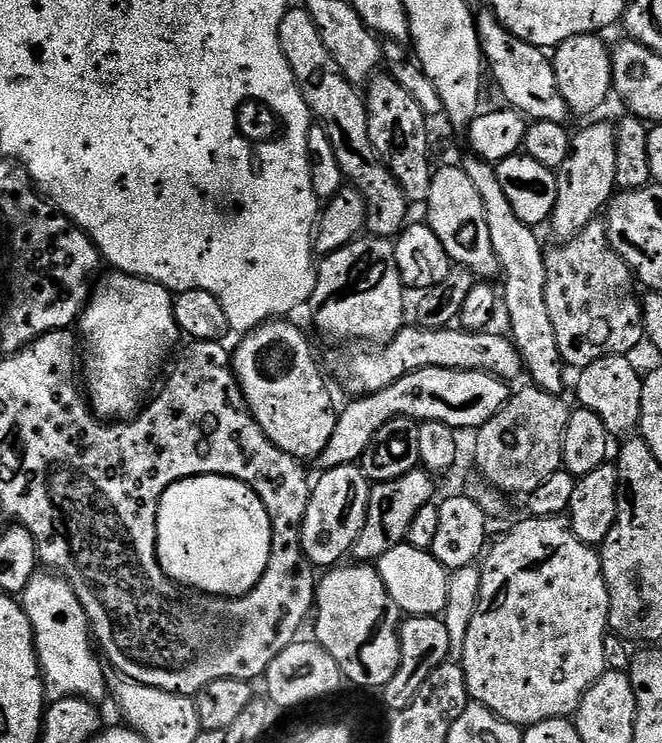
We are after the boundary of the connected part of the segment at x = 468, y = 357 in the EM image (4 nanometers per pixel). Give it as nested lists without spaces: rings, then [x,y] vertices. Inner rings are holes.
[[[405,326],[400,329],[398,335],[383,344],[369,344],[367,342],[347,343],[341,352],[336,352],[332,356],[332,376],[331,379],[341,384],[349,393],[349,397],[369,396],[378,390],[386,390],[394,382],[406,378],[406,374],[414,374],[423,368],[441,368],[442,370],[478,370],[479,372],[489,372],[490,375],[498,377],[505,382],[513,382],[519,376],[525,375],[526,369],[524,360],[520,357],[520,351],[507,335],[499,336],[493,330],[482,332],[466,332],[459,326],[449,326],[447,328],[422,328],[419,326]]]

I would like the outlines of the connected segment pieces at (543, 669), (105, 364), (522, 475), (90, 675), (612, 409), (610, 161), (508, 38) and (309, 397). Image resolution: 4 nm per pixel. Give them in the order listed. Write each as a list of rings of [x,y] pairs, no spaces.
[[[567,515],[562,516],[532,516],[527,518],[521,524],[516,524],[496,545],[493,543],[491,547],[487,549],[486,555],[482,560],[482,567],[480,573],[482,574],[482,586],[480,587],[480,597],[478,598],[478,606],[476,607],[476,613],[474,618],[470,618],[470,630],[466,630],[466,646],[464,647],[464,658],[462,661],[462,667],[466,674],[466,686],[468,687],[469,697],[475,703],[481,704],[489,708],[494,714],[498,714],[498,718],[502,718],[506,722],[511,724],[519,724],[521,726],[527,726],[530,724],[537,724],[538,722],[546,722],[547,720],[562,720],[565,718],[575,717],[576,711],[580,708],[582,698],[586,694],[586,690],[590,690],[590,686],[594,686],[594,682],[598,682],[598,678],[608,668],[606,662],[606,642],[604,641],[610,634],[608,627],[608,611],[610,610],[610,594],[608,593],[608,587],[604,581],[604,571],[600,565],[600,553],[591,544],[583,544],[580,539],[576,536],[576,533],[572,531],[571,524],[568,523]]]
[[[112,270],[109,273],[109,276],[101,275],[95,281],[78,321],[78,336],[82,341],[82,380],[97,416],[108,422],[127,422],[145,407],[149,399],[148,391],[164,359],[171,354],[172,347],[182,340],[182,333],[174,318],[174,296],[167,288],[152,280],[127,276],[125,272]]]
[[[535,386],[527,387],[522,389],[517,396],[516,393],[509,395],[507,404],[498,410],[498,414],[494,414],[494,418],[490,418],[490,422],[486,422],[475,433],[476,468],[480,472],[484,472],[483,479],[488,484],[503,494],[510,494],[510,492],[527,494],[538,490],[538,486],[542,486],[542,482],[546,482],[546,478],[550,478],[550,474],[561,471],[564,463],[562,442],[568,425],[570,404],[560,400],[564,398],[559,395],[543,392]]]
[[[52,570],[36,571],[30,582],[26,582],[22,603],[34,633],[36,657],[40,663],[40,676],[44,680],[45,697],[49,701],[65,700],[71,696],[93,702],[107,701],[109,695],[104,677],[105,665],[94,647],[86,610],[82,610],[78,594],[74,594],[63,575]]]
[[[607,356],[598,358],[590,366],[579,369],[576,380],[576,396],[579,407],[594,410],[602,418],[602,426],[613,436],[624,438],[637,427],[642,410],[642,372],[631,364],[628,356]]]
[[[596,122],[585,123],[588,125],[580,133],[575,133],[572,136],[570,154],[566,154],[566,162],[562,162],[562,166],[555,169],[556,181],[558,182],[558,202],[552,211],[550,229],[552,228],[553,234],[557,236],[557,241],[560,242],[572,240],[589,222],[597,219],[607,209],[617,191],[616,175],[614,174],[614,166],[618,159],[616,129],[611,123],[609,125],[592,123]]]
[[[485,10],[476,16],[476,29],[491,83],[493,80],[500,87],[500,92],[504,95],[503,103],[529,121],[545,120],[564,124],[570,113],[566,98],[562,98],[558,90],[558,78],[554,78],[554,66],[545,49],[535,48],[534,45],[522,42],[514,34],[510,34],[510,30],[502,26],[496,13],[491,10]]]
[[[277,318],[275,320],[268,321],[267,324],[259,324],[259,326],[257,326],[254,329],[252,329],[251,332],[247,333],[247,335],[245,335],[243,337],[243,339],[241,339],[241,340],[244,340],[244,341],[242,341],[241,344],[237,346],[236,352],[235,352],[235,348],[234,348],[234,351],[231,353],[232,370],[236,374],[236,381],[238,381],[238,383],[240,383],[240,390],[241,390],[241,392],[244,393],[244,401],[247,402],[248,409],[252,411],[252,417],[254,417],[254,419],[258,422],[258,424],[260,426],[262,426],[262,430],[264,431],[264,433],[266,434],[266,436],[268,438],[270,438],[270,440],[272,442],[274,442],[274,444],[276,446],[278,446],[283,452],[285,452],[286,454],[290,454],[291,456],[293,456],[294,459],[299,460],[301,462],[309,462],[308,460],[315,461],[317,458],[319,458],[320,455],[322,454],[322,450],[326,450],[326,444],[328,442],[330,442],[330,438],[334,438],[334,430],[336,429],[336,417],[338,415],[338,404],[335,404],[335,402],[332,401],[332,392],[331,392],[330,389],[328,389],[329,381],[326,379],[326,376],[325,376],[325,380],[326,381],[324,381],[324,376],[323,376],[322,373],[320,373],[319,366],[316,365],[316,356],[315,356],[314,353],[312,353],[312,344],[311,344],[311,342],[308,341],[306,337],[304,337],[303,330],[300,329],[298,325],[291,324],[290,321],[291,321],[291,319],[288,319],[288,318]]]

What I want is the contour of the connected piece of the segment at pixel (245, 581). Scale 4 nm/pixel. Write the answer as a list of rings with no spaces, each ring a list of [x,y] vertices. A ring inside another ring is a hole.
[[[195,476],[174,482],[174,486],[162,498],[162,506],[159,507],[158,522],[158,562],[162,566],[165,576],[169,576],[174,583],[189,590],[202,592],[206,596],[245,596],[254,585],[265,579],[264,571],[272,564],[272,527],[270,526],[270,514],[268,508],[262,506],[262,498],[250,490],[242,481],[229,476]]]

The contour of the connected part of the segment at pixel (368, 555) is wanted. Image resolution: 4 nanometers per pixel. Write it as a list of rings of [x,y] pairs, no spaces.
[[[417,470],[402,474],[402,478],[394,478],[390,482],[373,483],[366,522],[362,526],[362,534],[358,534],[351,555],[360,562],[379,562],[386,550],[394,550],[394,546],[405,543],[410,522],[414,522],[414,514],[418,514],[422,506],[433,503],[436,484],[432,480],[435,480],[433,473]]]

